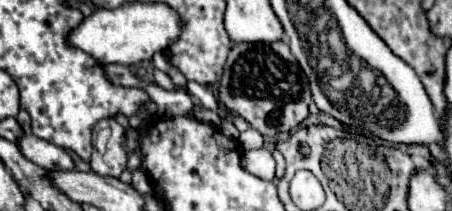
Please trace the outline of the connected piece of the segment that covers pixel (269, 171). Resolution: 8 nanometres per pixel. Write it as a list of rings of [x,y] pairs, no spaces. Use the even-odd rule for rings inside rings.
[[[265,148],[245,152],[241,158],[241,166],[257,178],[263,178],[263,180],[275,178],[275,160],[273,160],[271,152],[267,152]]]

